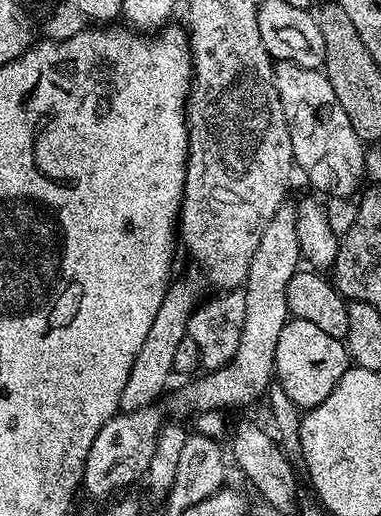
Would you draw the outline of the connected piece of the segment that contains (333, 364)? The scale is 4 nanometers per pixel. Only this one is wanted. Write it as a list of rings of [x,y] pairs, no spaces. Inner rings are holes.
[[[290,319],[282,327],[282,335],[278,335],[274,377],[300,411],[310,410],[322,403],[349,368],[350,358],[341,338],[326,335],[322,327],[306,323],[306,319]]]

